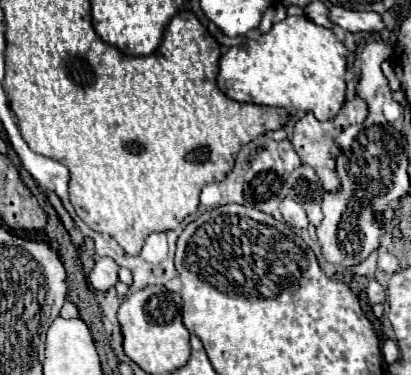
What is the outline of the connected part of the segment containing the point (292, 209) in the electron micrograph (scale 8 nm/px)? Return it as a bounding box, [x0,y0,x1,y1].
[279,197,309,229]

